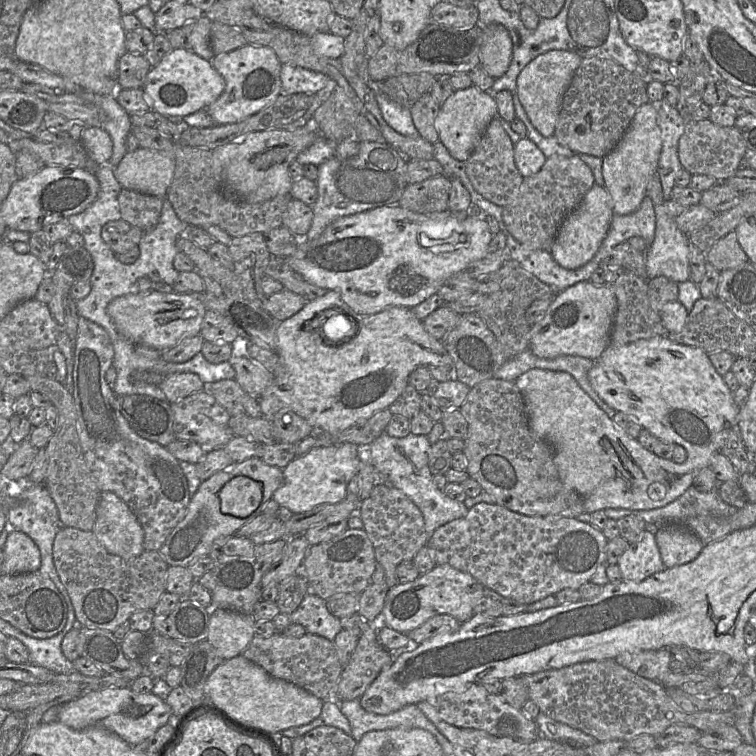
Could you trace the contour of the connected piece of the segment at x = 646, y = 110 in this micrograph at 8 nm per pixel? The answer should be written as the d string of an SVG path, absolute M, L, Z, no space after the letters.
M651 103L643 104L637 110L616 147L603 157L604 187L612 198L614 214L628 215L638 209L647 195L650 179L657 173L661 149L662 141L657 122L657 110Z

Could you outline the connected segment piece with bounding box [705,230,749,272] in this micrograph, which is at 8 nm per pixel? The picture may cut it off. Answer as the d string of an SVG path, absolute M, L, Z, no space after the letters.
M735 230L719 239L705 254L705 257L706 261L719 272L738 267L749 261L738 242Z

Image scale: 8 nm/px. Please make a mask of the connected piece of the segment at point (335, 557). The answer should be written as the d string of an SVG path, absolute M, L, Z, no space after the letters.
M348 528L329 541L310 546L302 565L310 592L328 600L336 594L362 593L370 584L376 566L373 544L364 529Z

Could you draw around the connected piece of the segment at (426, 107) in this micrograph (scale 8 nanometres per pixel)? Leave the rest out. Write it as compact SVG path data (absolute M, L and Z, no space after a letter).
M429 93L423 94L410 106L412 120L419 136L432 144L439 141L436 128L436 117L439 110L440 105Z

